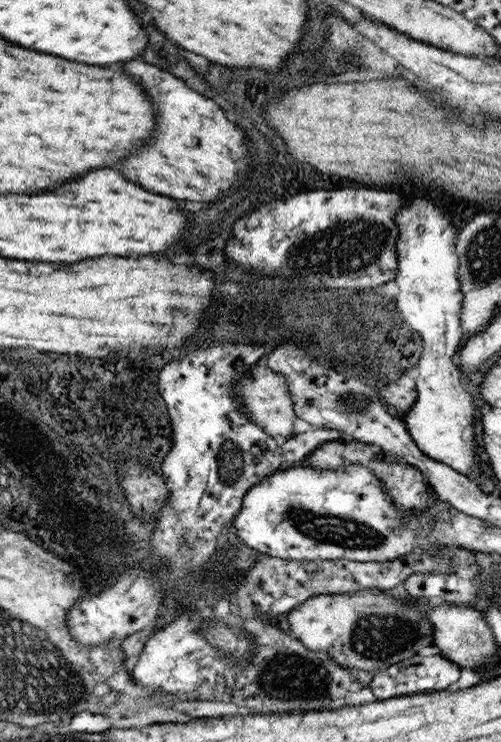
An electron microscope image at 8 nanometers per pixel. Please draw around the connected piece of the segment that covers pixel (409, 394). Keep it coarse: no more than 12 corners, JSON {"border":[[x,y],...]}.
{"border":[[411,376],[385,386],[381,398],[387,411],[403,416],[417,398]]}

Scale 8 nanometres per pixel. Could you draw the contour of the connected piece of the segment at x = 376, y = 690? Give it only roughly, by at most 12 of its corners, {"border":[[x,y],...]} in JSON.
{"border":[[411,655],[378,671],[377,701],[438,692],[460,677],[440,655]]}

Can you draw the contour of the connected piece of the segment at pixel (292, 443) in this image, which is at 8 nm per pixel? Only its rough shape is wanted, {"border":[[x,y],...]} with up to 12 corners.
{"border":[[318,428],[296,433],[280,444],[290,464],[315,446],[347,437],[340,430]]}

